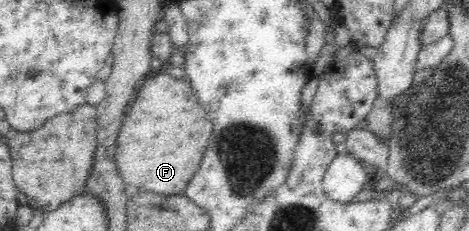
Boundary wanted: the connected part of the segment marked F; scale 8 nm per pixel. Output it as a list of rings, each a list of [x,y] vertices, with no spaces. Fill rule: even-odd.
[[[155,70],[140,84],[124,116],[124,125],[117,137],[115,161],[117,173],[125,185],[135,185],[142,192],[162,195],[182,194],[186,183],[198,171],[202,153],[212,131],[212,121],[204,117],[192,86],[167,72]]]

